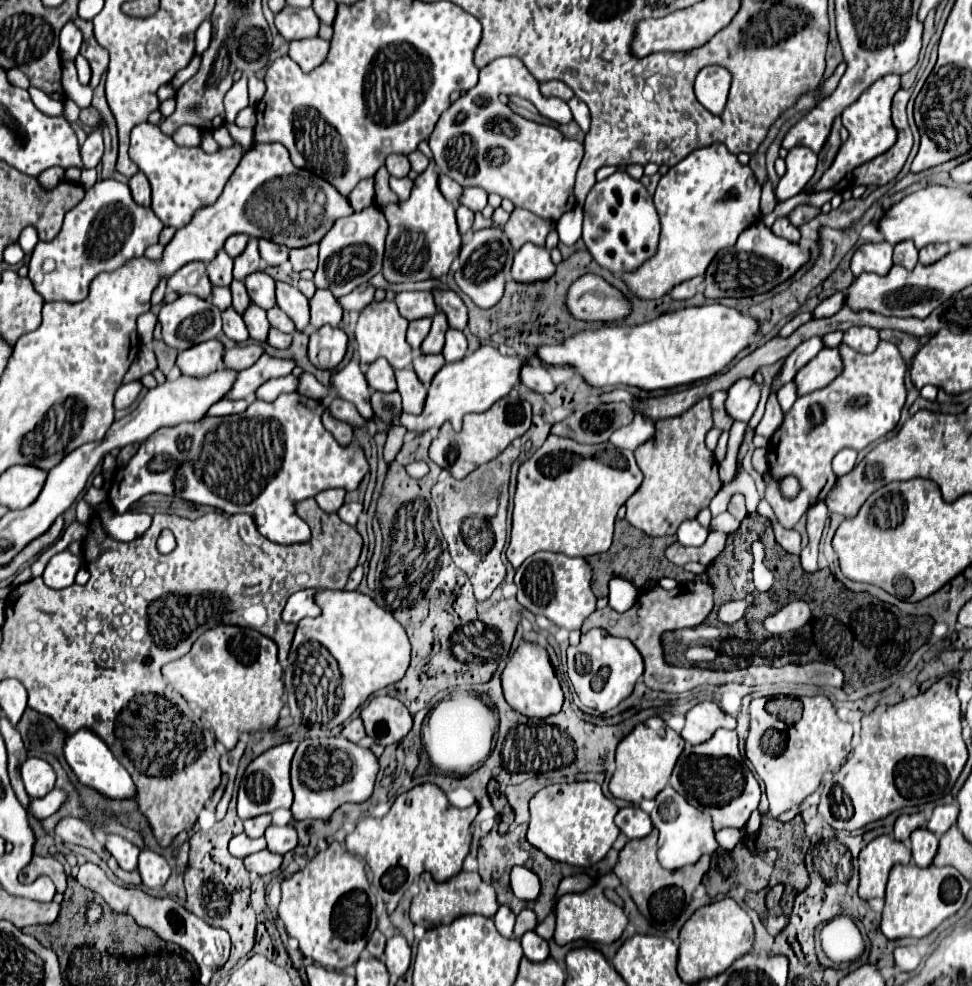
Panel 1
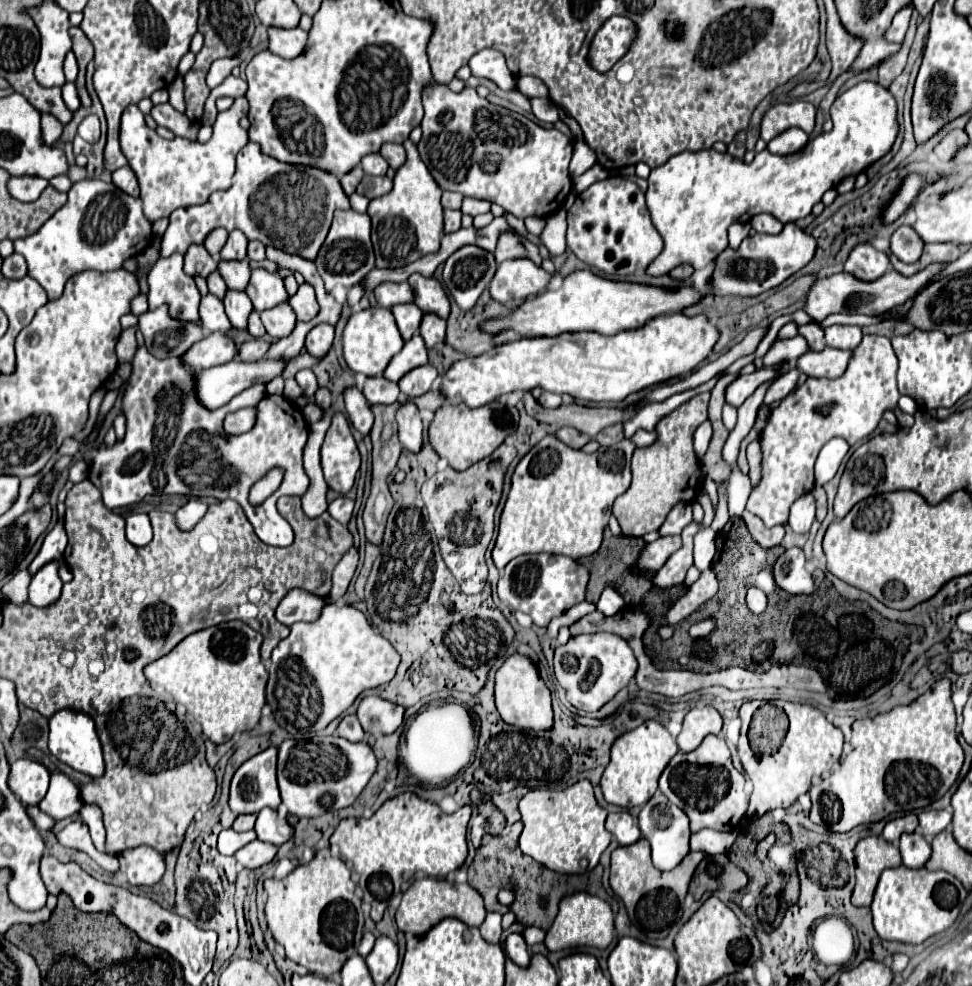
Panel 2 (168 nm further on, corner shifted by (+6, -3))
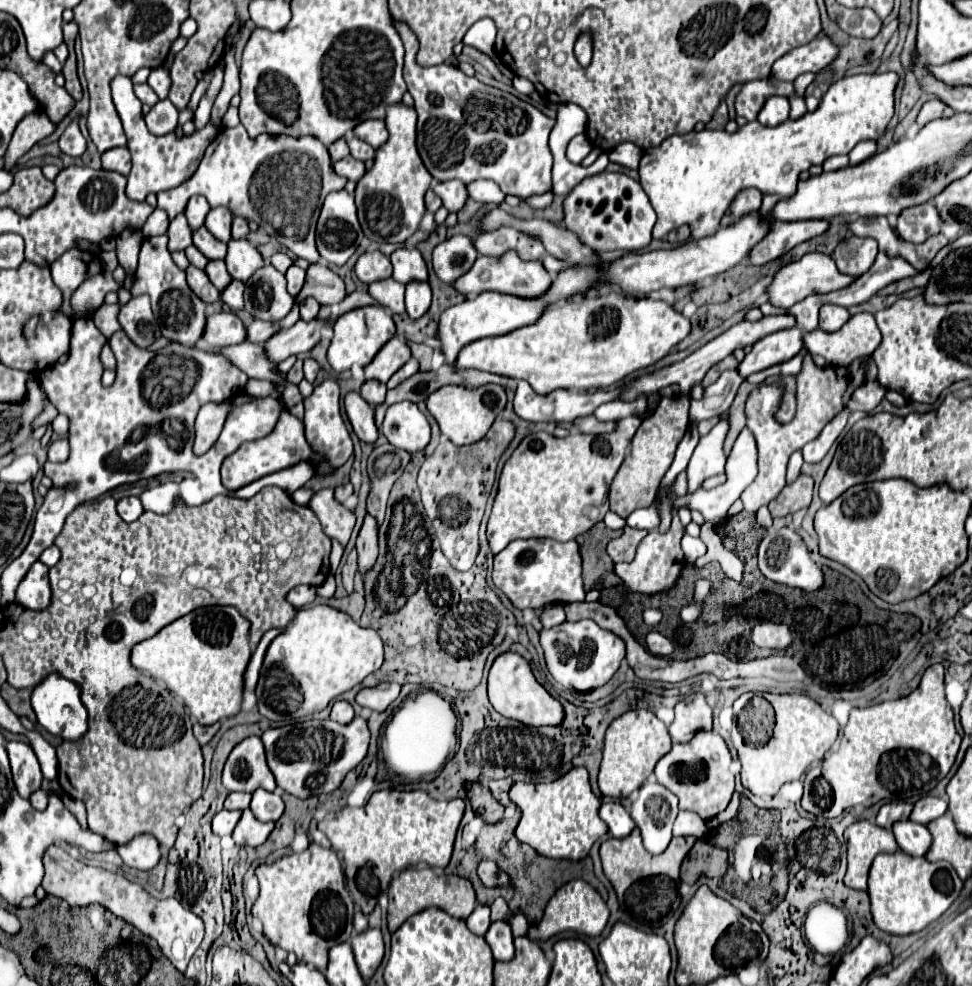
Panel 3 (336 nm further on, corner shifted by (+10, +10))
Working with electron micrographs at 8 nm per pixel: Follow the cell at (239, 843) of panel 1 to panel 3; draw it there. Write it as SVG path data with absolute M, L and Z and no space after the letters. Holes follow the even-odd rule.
M220 810L214 816L214 820L212 820L214 834L218 834L218 836L232 834L232 830L234 830L234 826L236 826L236 822L238 822L240 816L242 816L242 812L238 812L238 810Z

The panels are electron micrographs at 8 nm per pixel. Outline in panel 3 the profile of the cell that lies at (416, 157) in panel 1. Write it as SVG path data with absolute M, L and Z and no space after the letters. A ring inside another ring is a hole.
M366 120L366 122L360 122L354 130L352 130L354 136L362 138L364 142L368 142L370 146L382 146L388 138L388 132L386 132L386 126L382 120Z

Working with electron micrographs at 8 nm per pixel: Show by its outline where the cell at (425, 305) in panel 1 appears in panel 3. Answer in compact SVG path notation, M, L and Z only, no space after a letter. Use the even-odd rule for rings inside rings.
M368 250L368 252L360 254L354 270L356 270L358 280L364 284L392 276L392 264L390 264L388 256L384 256L380 250Z

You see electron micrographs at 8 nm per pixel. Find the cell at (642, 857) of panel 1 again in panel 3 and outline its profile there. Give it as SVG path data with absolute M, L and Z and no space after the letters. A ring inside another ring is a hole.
M632 830L630 836L626 838L610 838L602 842L600 846L600 858L602 858L602 868L610 884L614 886L618 894L618 902L624 912L628 912L634 922L638 922L638 928L644 932L654 932L664 936L672 944L672 932L674 924L680 918L684 910L684 900L678 890L678 872L680 864L694 846L696 838L694 836L682 836L682 838L672 838L670 846L654 856L642 846L640 830Z

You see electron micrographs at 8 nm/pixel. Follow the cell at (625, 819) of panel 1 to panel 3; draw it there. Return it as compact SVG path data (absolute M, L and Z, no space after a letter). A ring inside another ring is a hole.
M604 802L600 806L600 818L608 826L608 838L626 838L634 830L634 820L620 802Z

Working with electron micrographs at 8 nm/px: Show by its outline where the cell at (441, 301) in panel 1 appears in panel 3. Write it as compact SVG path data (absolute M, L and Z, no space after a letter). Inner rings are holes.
M398 248L390 254L390 262L392 262L392 278L408 284L410 280L420 280L426 282L428 280L428 268L426 262L422 258L422 254L416 248Z

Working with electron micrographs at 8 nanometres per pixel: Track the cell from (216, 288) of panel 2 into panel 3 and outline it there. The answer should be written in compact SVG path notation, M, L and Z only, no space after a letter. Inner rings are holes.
M188 246L184 252L186 252L186 258L190 260L190 264L194 264L194 266L196 266L196 268L200 268L200 270L204 270L204 268L206 268L208 258L206 258L202 252L198 252L198 250L196 250L196 246Z

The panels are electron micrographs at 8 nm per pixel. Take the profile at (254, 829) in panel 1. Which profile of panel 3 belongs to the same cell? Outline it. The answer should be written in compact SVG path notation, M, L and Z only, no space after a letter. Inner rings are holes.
M230 792L224 800L224 808L228 808L228 810L246 810L248 806L250 806L248 792Z

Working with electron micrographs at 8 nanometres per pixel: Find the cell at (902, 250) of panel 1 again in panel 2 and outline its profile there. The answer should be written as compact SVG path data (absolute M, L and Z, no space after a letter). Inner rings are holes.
M902 225L890 239L890 251L902 263L914 263L922 255L924 243L910 225Z

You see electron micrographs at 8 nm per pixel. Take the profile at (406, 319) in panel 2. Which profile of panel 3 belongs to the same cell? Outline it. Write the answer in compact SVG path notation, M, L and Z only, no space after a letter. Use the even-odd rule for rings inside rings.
M384 278L370 284L368 294L378 300L378 304L388 306L392 312L404 312L404 286L400 282L394 282L394 278Z

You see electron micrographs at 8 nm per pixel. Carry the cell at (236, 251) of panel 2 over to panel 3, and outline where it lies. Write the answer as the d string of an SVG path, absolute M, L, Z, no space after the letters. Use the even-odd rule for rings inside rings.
M216 206L210 208L210 214L206 216L204 226L212 232L212 236L216 236L220 242L230 242L230 226L232 226L232 212L226 206Z

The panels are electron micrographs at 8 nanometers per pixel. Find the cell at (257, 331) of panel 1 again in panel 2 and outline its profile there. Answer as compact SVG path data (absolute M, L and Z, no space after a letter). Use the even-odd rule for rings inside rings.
M228 291L224 297L224 307L226 307L226 315L232 323L234 329L248 329L248 317L254 311L254 305L250 303L250 297L246 297L240 291Z

